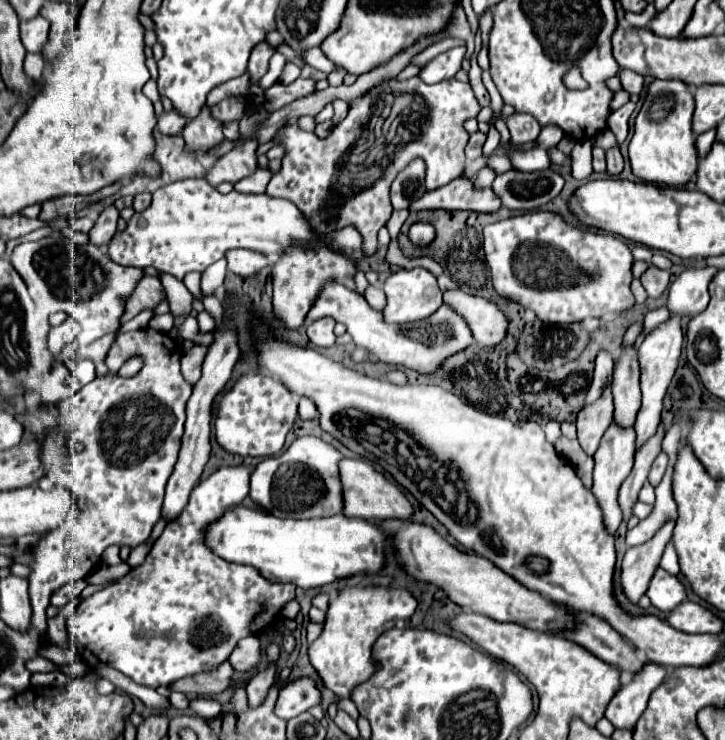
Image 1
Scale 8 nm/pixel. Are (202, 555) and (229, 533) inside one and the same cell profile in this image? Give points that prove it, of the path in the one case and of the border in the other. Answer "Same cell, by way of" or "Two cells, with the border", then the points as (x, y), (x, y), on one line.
Two cells, with the border (209, 525), (206, 529), (206, 543), (208, 543), (217, 556), (228, 560)

